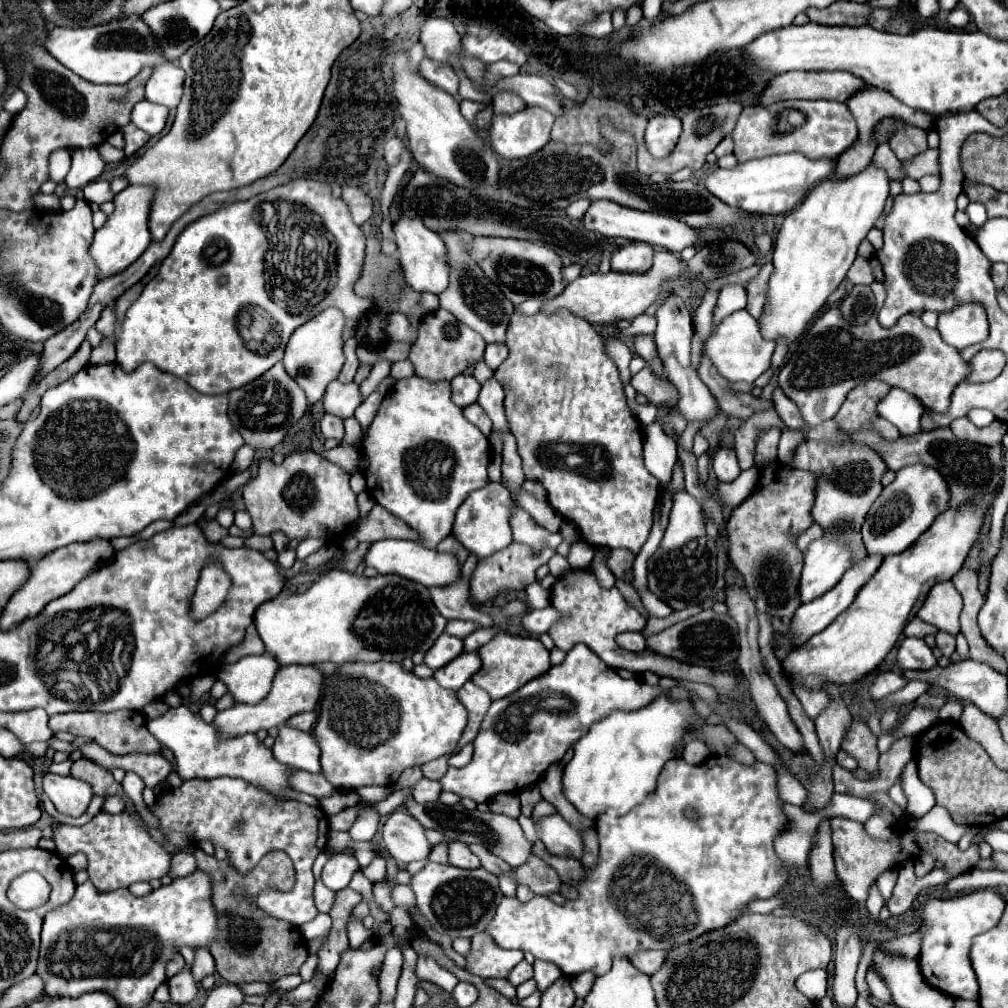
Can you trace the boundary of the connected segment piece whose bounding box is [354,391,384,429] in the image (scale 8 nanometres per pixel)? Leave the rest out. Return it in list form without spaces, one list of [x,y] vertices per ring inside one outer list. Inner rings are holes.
[[[374,391],[374,393],[370,393],[370,397],[356,409],[356,413],[354,413],[354,417],[360,421],[360,425],[366,429],[370,423],[372,423],[372,419],[374,419],[374,415],[376,415],[376,411],[378,411],[378,407],[380,407],[380,403],[382,403],[382,395],[378,393],[378,391]]]

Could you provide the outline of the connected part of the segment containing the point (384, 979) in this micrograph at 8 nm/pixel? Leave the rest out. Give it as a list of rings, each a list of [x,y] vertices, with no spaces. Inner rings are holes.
[[[390,947],[384,959],[384,971],[380,975],[380,989],[382,989],[382,1001],[394,1001],[396,995],[396,983],[400,977],[402,967],[402,953],[396,947]]]

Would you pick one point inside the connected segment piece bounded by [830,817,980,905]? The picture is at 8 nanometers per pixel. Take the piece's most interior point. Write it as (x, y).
(859, 859)

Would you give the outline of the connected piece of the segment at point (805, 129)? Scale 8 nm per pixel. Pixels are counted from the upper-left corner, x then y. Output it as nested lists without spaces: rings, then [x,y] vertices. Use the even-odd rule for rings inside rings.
[[[780,101],[780,103],[772,103],[768,107],[744,107],[736,129],[732,131],[732,139],[734,139],[734,155],[738,159],[738,163],[746,163],[750,159],[760,159],[760,157],[768,157],[768,155],[778,155],[778,153],[804,153],[810,159],[818,159],[818,157],[838,157],[842,151],[846,151],[858,137],[858,129],[856,129],[856,119],[850,113],[850,109],[840,103],[840,101]],[[786,109],[798,109],[806,115],[806,121],[790,131],[780,131],[778,129],[778,121],[782,117],[782,113]]]

